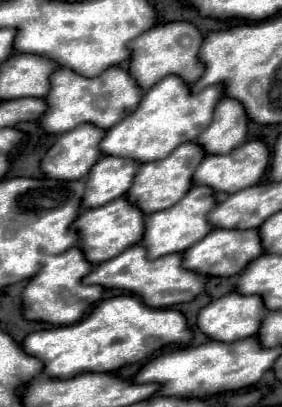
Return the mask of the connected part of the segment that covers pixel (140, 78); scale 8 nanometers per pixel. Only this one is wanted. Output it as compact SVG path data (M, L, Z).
M174 21L174 23L156 25L156 27L152 27L152 31L146 31L144 35L140 35L132 41L128 73L132 75L132 79L136 79L136 85L142 91L156 85L166 75L178 75L186 85L192 85L204 71L198 61L200 43L202 43L202 35L192 23Z

